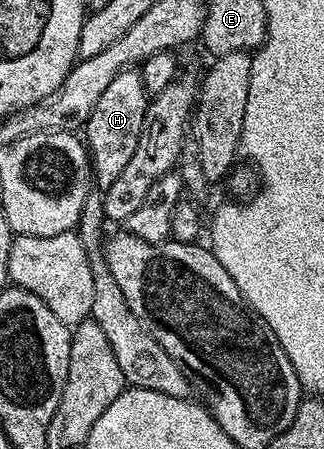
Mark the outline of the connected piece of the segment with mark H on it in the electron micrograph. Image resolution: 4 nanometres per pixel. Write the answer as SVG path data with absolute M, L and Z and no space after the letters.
M134 68L122 70L120 76L116 76L116 80L108 84L108 88L104 88L104 96L96 100L96 108L92 108L84 127L84 141L92 165L92 182L97 189L99 186L99 191L105 192L112 184L116 184L116 179L119 178L120 172L124 172L128 160L132 160L140 128L144 128L147 105L148 95L141 73Z

